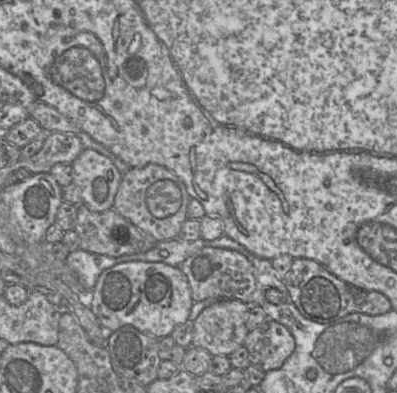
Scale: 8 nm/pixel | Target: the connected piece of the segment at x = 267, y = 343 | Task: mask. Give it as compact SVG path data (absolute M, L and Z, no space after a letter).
M267 319L249 331L244 346L248 350L250 364L268 372L284 365L294 352L296 343L286 326Z

